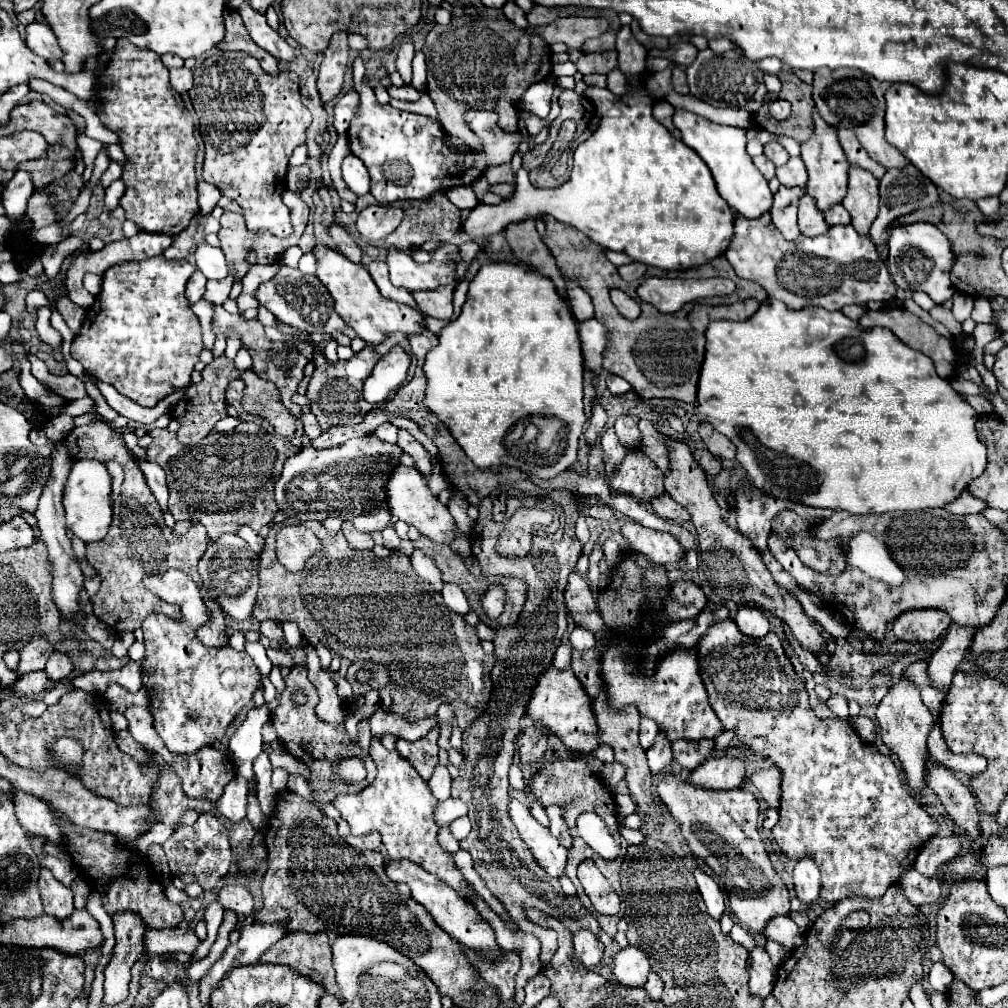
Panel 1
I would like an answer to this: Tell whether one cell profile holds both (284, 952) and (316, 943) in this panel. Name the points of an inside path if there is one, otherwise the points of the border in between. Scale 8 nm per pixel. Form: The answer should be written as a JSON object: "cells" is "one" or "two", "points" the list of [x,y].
{"cells":"one","points":[[295,945]]}

